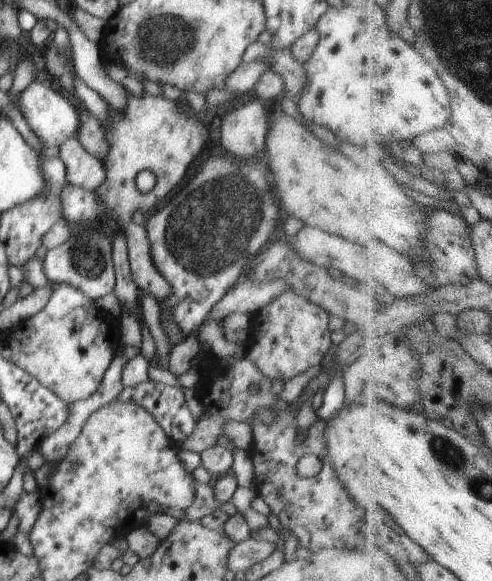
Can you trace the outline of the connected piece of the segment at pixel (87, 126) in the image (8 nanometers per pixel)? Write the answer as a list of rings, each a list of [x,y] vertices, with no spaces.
[[[82,104],[81,107],[77,107],[77,113],[81,117],[81,125],[77,129],[78,140],[91,155],[97,157],[101,162],[105,161],[109,143],[105,139],[105,133],[101,129],[98,119],[93,117],[87,107]]]

